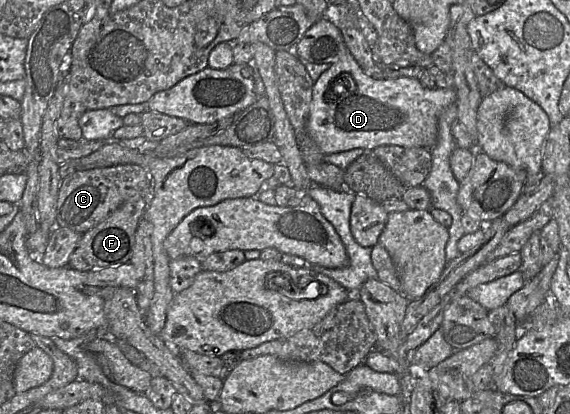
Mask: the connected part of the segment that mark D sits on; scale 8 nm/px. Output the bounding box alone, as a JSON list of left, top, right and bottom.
[307,54,457,155]

